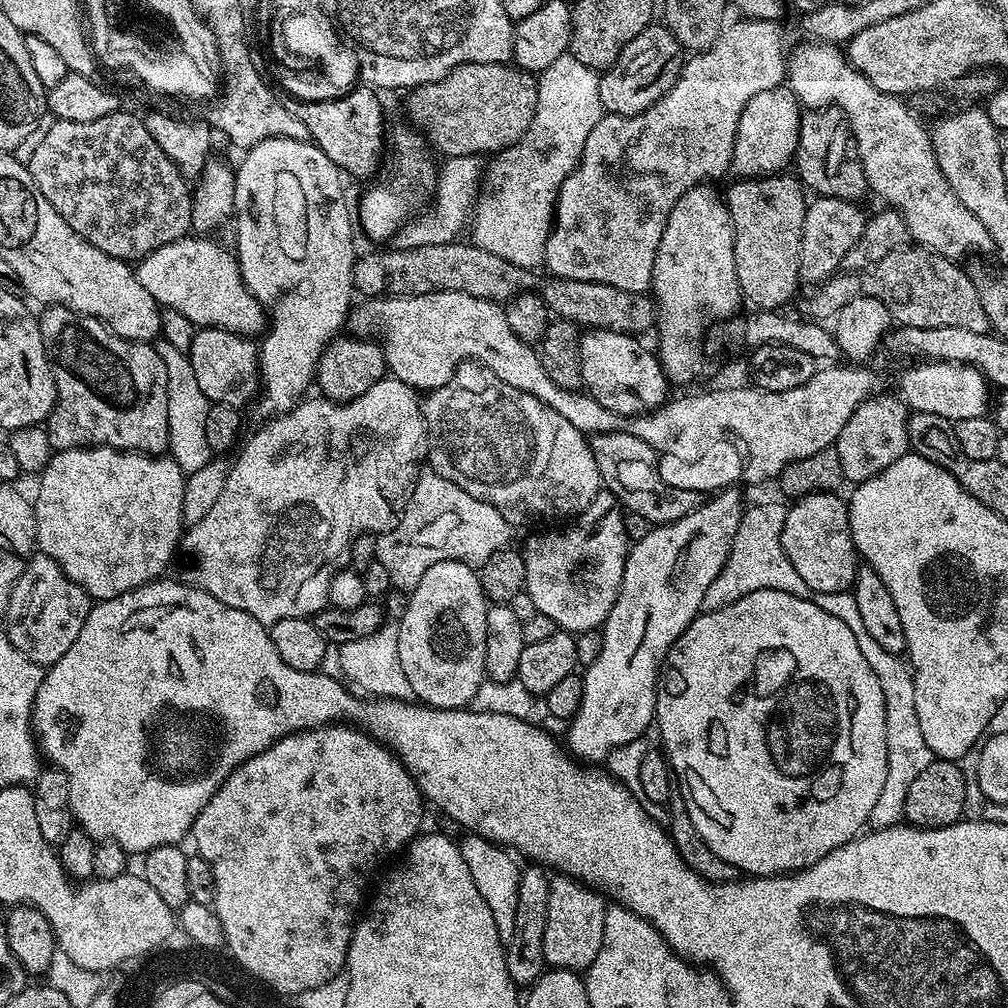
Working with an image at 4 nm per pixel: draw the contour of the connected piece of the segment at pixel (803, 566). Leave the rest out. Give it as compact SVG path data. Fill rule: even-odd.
M815 492L809 496L799 497L793 508L789 507L784 513L784 526L782 528L782 546L786 558L790 558L790 566L798 570L802 582L810 586L810 590L822 594L847 592L856 583L858 571L858 553L852 541L852 531L848 525L848 505L839 500L836 492Z

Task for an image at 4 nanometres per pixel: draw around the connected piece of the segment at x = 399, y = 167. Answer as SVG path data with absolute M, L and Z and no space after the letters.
M404 124L398 125L393 132L392 129L390 132L392 172L386 173L384 180L377 179L372 182L377 182L377 184L370 185L360 200L358 228L359 231L361 228L372 240L391 241L395 237L396 231L425 207L424 199L427 196L429 199L433 195L436 186L438 164L437 161L432 161L433 153L430 151L429 145L415 127Z

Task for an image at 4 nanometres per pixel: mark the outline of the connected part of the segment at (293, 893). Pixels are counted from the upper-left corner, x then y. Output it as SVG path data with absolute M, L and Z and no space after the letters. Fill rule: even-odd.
M344 722L290 734L238 765L224 779L220 789L208 799L206 806L202 806L198 818L192 823L190 833L190 840L196 843L195 855L206 858L206 862L210 862L210 870L214 872L214 907L218 922L244 924L240 928L254 928L254 938L266 938L266 942L284 942L284 958L290 960L290 968L300 968L300 976L304 976L304 986L308 986L308 990L314 990L314 986L322 986L325 982L330 982L330 978L341 975L348 963L352 929L355 928L365 903L367 866L384 860L395 852L403 853L408 845L421 835L420 823L426 818L426 808L418 808L420 788L415 782L410 782L410 777L412 776L404 769L404 763L396 757L395 752L391 752L385 744L381 744L359 727L349 726Z

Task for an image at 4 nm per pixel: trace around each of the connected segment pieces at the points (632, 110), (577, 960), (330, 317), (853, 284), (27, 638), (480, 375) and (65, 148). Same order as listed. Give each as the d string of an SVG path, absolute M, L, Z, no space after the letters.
M653 22L642 34L630 38L618 54L618 58L603 69L600 76L600 97L605 113L614 116L637 116L654 102L661 100L680 77L680 70L686 59L685 49L681 48L674 34L663 23Z
M563 874L549 879L549 904L542 934L542 954L549 969L565 968L567 972L583 973L592 965L594 958L598 958L598 950L602 950L605 907L605 897L595 888Z
M279 136L258 142L243 156L244 161L234 168L234 255L240 263L244 284L264 308L268 323L258 344L260 390L254 408L264 418L275 418L300 403L307 393L304 391L308 384L310 388L313 383L320 355L345 327L348 313L353 307L352 279L358 259L358 252L352 249L354 216L348 213L348 204L344 201L344 184L340 181L342 170L334 166L326 154L322 154L317 144Z
M901 246L893 248L882 262L874 262L874 266L866 266L857 272L839 271L836 275L825 280L823 284L817 284L800 308L805 317L817 322L831 321L846 306L846 302L854 302L854 298L878 298L886 310L890 310L893 321L902 328L937 328L938 326L958 326L961 330L974 330L975 332L987 332L990 325L986 318L986 310L982 310L982 302L978 290L974 286L971 275L960 269L961 265L955 260L947 260L939 256L937 252L931 252L928 248L919 246Z
M36 554L24 565L22 574L10 594L8 609L2 613L2 626L8 632L10 642L14 642L14 650L22 650L22 654L26 654L30 662L41 666L51 666L58 662L58 658L62 658L62 654L66 654L66 650L70 650L70 646L74 646L74 638L78 638L92 606L93 601L82 590L82 586L70 582L62 566L58 566L54 558Z
M463 360L446 386L433 388L423 397L420 409L428 431L426 460L432 463L429 464L431 471L442 474L442 478L466 490L466 494L474 494L474 498L494 506L508 524L519 526L536 524L539 520L567 521L584 512L602 491L598 462L594 462L589 437L570 426L558 410L550 410L550 406L538 402L534 394L506 386L506 382L502 382L502 378L485 364Z
M121 110L94 122L56 119L46 138L34 149L27 166L46 202L66 218L70 230L86 238L90 246L98 246L98 250L114 258L139 262L154 250L189 235L193 189L175 162L162 154L162 146L150 138L150 130L146 130L143 119L132 112Z

